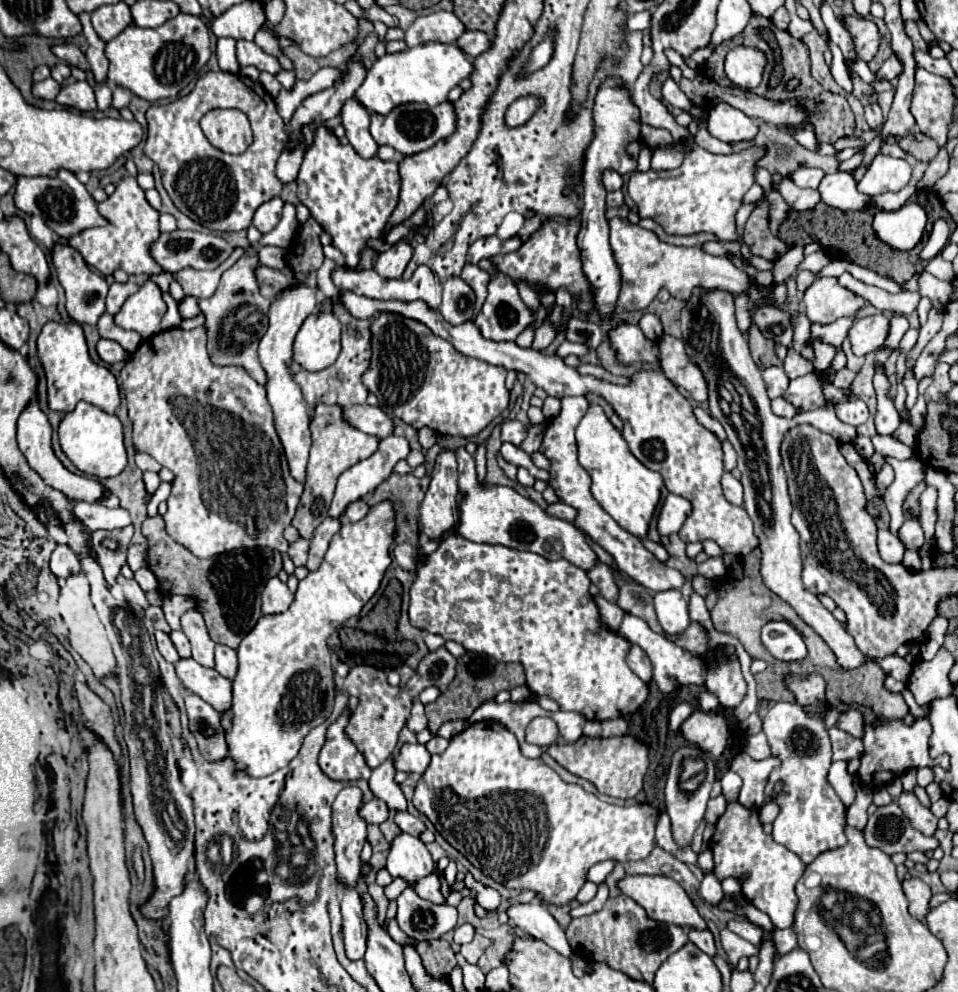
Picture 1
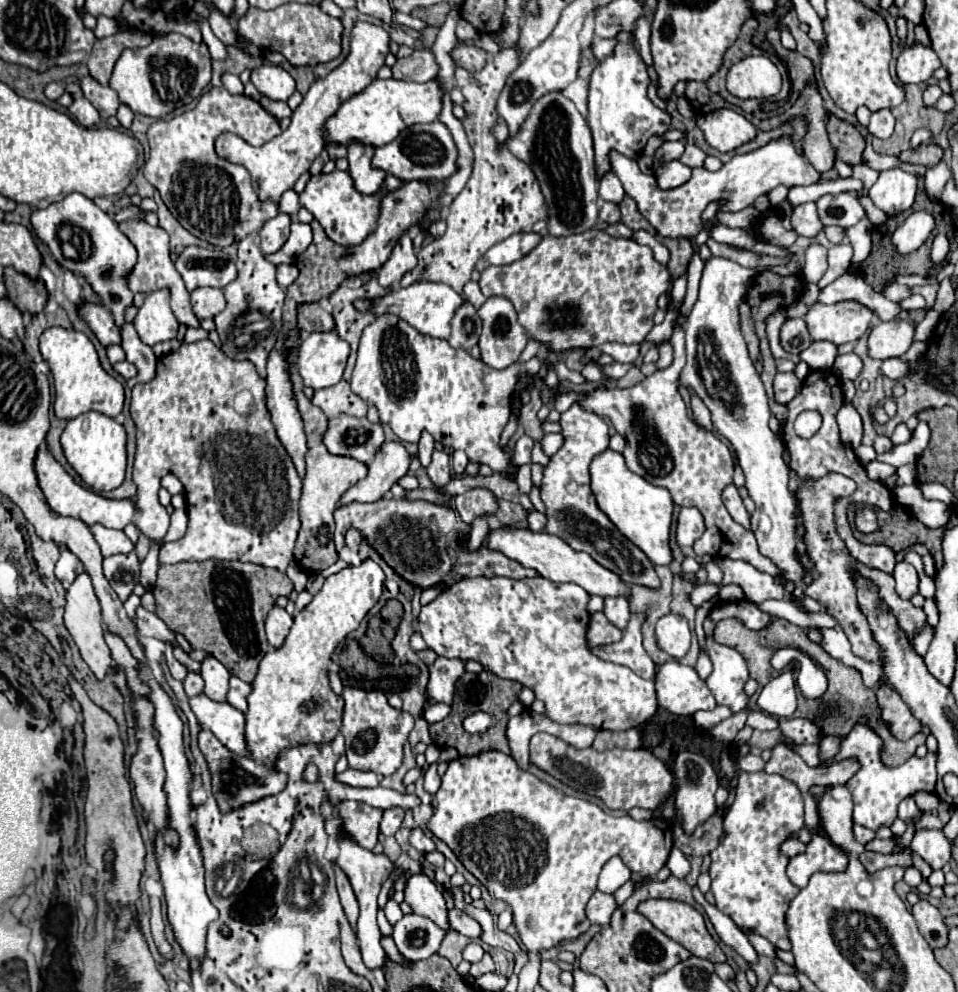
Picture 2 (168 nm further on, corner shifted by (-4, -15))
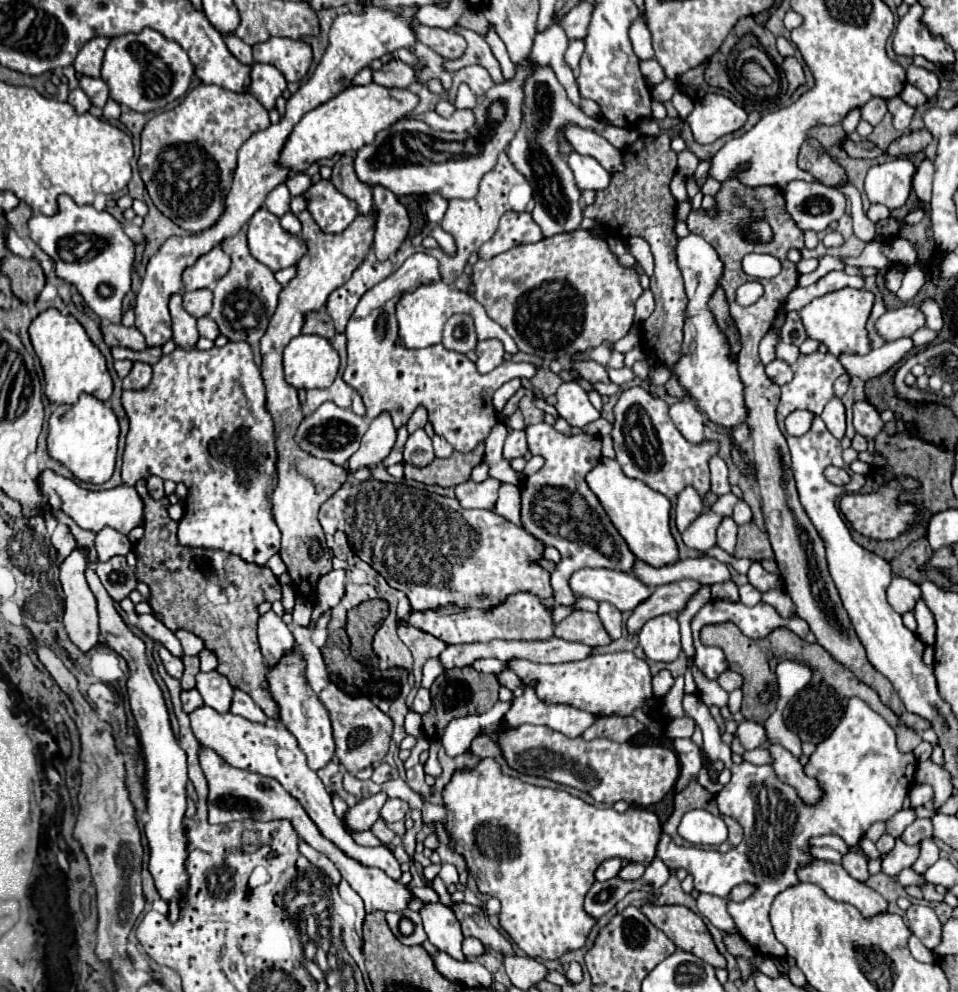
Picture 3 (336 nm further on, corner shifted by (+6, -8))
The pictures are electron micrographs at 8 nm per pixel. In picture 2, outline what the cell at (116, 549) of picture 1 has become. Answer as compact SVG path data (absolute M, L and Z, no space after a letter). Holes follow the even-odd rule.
M136 553L130 555L112 555L104 559L104 575L110 581L112 589L118 593L120 601L126 601L140 579L140 561Z

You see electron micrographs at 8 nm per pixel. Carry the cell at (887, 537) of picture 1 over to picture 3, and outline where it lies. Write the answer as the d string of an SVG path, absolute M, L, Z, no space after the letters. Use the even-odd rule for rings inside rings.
M900 574L892 576L892 582L888 586L888 602L898 614L914 610L914 604L918 598L920 598L918 584L914 584L912 580L908 580Z

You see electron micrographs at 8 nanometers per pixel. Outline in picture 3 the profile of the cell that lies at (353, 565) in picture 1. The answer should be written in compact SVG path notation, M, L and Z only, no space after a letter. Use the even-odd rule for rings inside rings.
M298 646L288 650L278 660L278 664L268 668L266 682L268 682L268 692L270 692L272 700L276 700L276 706L278 706L278 712L280 712L278 714L280 716L278 724L288 728L296 736L300 748L308 754L308 766L312 770L324 768L334 754L330 716L328 716L328 710L324 708L322 700L318 696L310 694L308 680L306 680L306 660L304 660Z

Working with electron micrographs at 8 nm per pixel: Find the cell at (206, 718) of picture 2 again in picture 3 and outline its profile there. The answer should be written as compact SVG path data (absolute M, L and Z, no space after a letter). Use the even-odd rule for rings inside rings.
M200 706L200 708L196 708L196 712L190 712L190 720L192 720L192 732L198 738L198 742L202 746L216 750L230 766L248 768L248 770L258 772L262 776L276 778L302 804L302 808L308 812L312 822L320 828L320 834L324 838L332 840L332 844L336 844L346 856L358 860L364 866L376 866L392 878L400 878L400 874L402 874L400 864L386 846L376 846L376 848L360 846L346 832L340 818L334 814L330 794L326 792L322 780L318 778L318 774L312 768L308 768L308 760L306 760L302 748L298 746L298 740L284 726L254 724L250 720L244 720L242 716L232 714L232 712L220 714L208 706Z

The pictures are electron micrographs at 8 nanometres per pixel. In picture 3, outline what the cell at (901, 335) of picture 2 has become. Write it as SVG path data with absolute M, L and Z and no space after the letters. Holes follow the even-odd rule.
M902 306L898 310L888 310L876 320L876 332L886 340L898 340L912 336L918 328L924 326L924 314L918 310L918 306Z

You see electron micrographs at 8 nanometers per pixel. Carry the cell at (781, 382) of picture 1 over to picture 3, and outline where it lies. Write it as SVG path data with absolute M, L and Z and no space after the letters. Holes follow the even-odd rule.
M782 360L770 362L770 364L766 366L766 374L768 374L768 378L770 378L774 384L778 384L778 386L784 386L784 384L788 384L788 382L792 380L792 370L790 370L790 366L788 366L786 362L782 362Z

